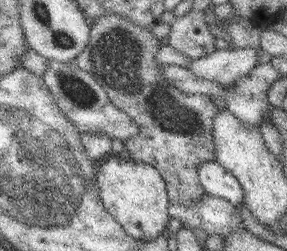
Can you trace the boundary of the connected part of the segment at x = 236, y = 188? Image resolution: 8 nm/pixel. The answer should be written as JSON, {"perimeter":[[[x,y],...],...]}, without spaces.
{"perimeter":[[[215,160],[200,164],[198,176],[206,193],[224,198],[234,206],[243,204],[243,186],[231,172]]]}

